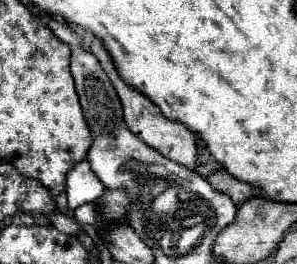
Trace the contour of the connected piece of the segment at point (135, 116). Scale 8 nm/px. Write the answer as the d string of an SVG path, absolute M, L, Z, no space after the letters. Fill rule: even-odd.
M94 37L90 51L98 57L98 61L100 61L104 73L110 77L110 81L112 81L112 85L114 85L114 89L116 89L120 101L122 101L124 121L126 121L128 129L130 129L138 139L142 139L146 145L150 145L152 149L156 149L158 153L162 153L164 157L168 157L168 159L172 159L172 161L176 161L176 163L180 163L180 165L184 165L184 167L188 167L188 169L194 169L194 163L196 163L196 135L194 135L188 127L184 127L180 121L170 121L168 117L164 117L164 113L162 113L146 95L142 95L140 91L136 91L136 89L132 89L130 85L126 85L126 83L122 81L122 77L118 75L110 53L106 51L106 47L102 45L102 41L100 41L98 37Z

